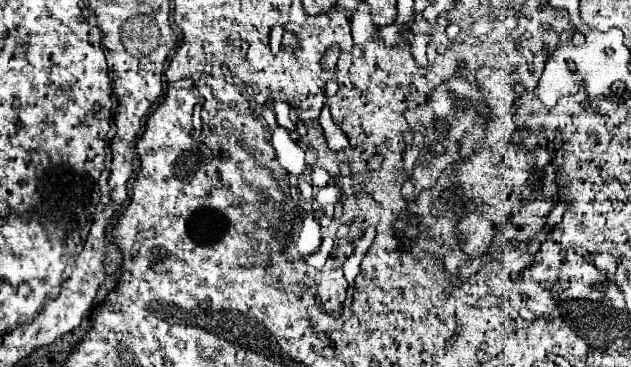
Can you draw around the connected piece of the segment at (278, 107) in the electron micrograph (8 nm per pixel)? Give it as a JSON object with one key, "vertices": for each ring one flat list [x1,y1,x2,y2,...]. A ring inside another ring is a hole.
{"vertices":[[274,101,274,113,276,113,276,117,278,117,278,123,282,125,282,127,288,127,286,123,288,123,288,115,290,115,290,109,292,107,288,107,286,103,282,103,282,101]]}

